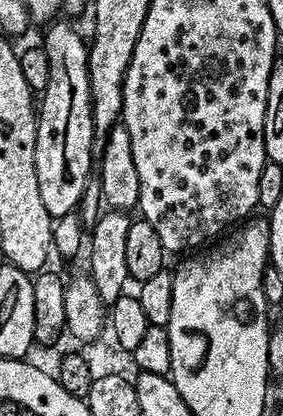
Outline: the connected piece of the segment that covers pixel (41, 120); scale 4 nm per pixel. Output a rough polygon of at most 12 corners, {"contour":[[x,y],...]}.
{"contour":[[46,27],[35,174],[47,214],[80,205],[95,164],[87,40]]}

